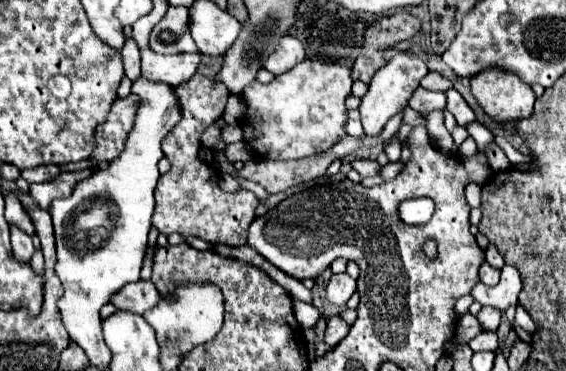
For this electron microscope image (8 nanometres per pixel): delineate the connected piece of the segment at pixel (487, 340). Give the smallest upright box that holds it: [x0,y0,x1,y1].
[469,332,499,352]

